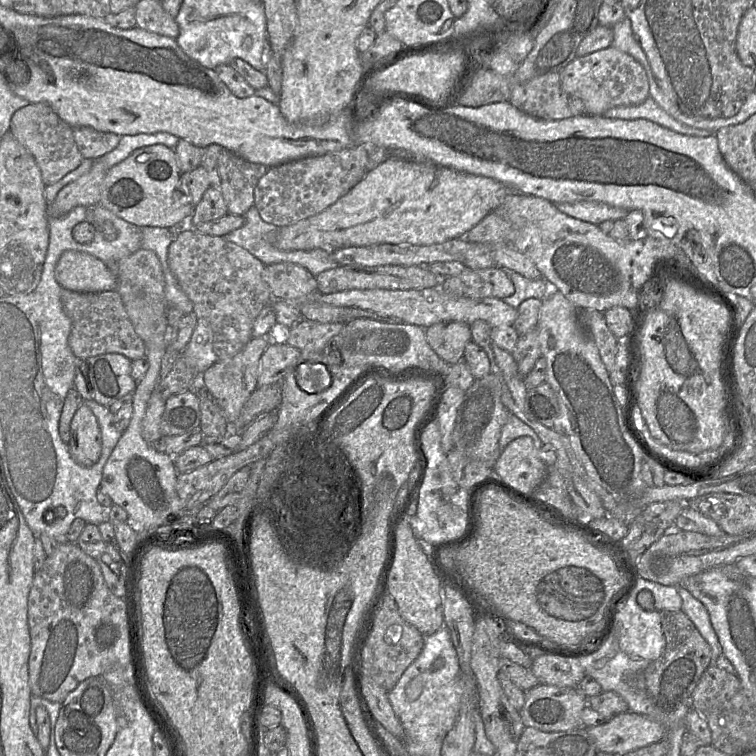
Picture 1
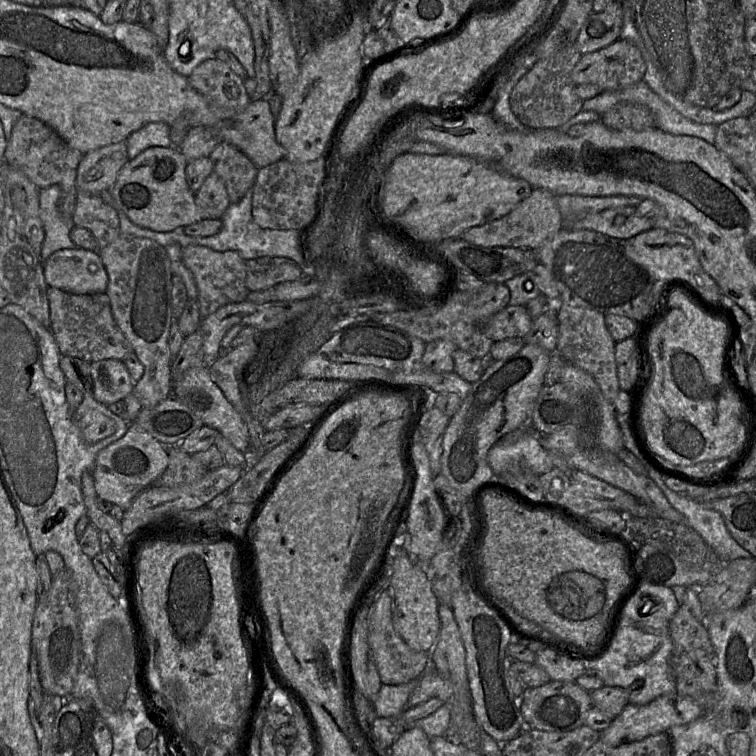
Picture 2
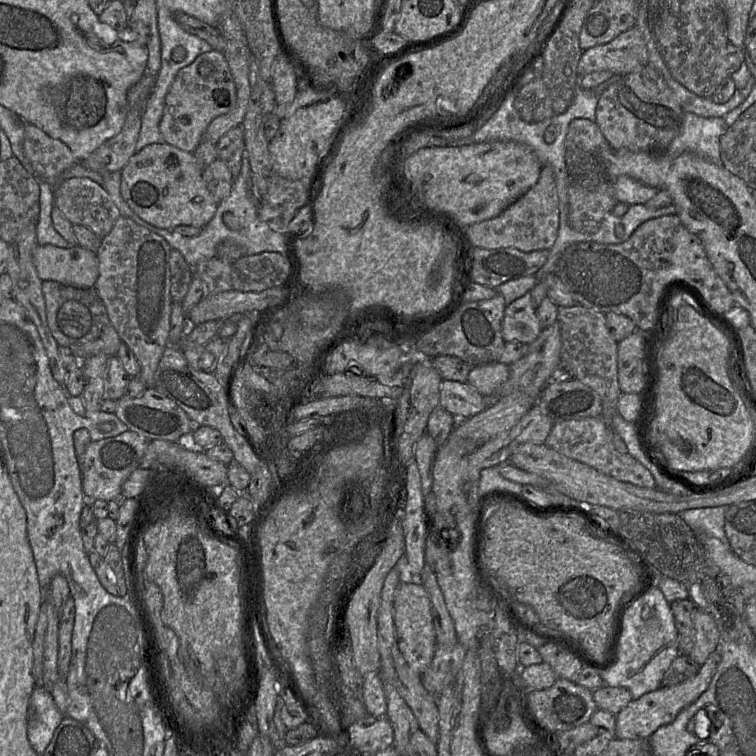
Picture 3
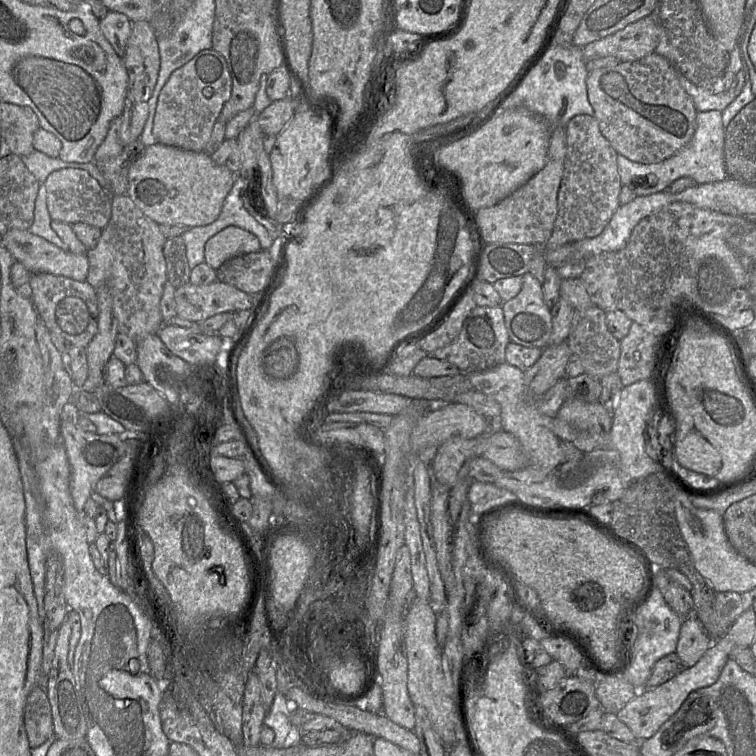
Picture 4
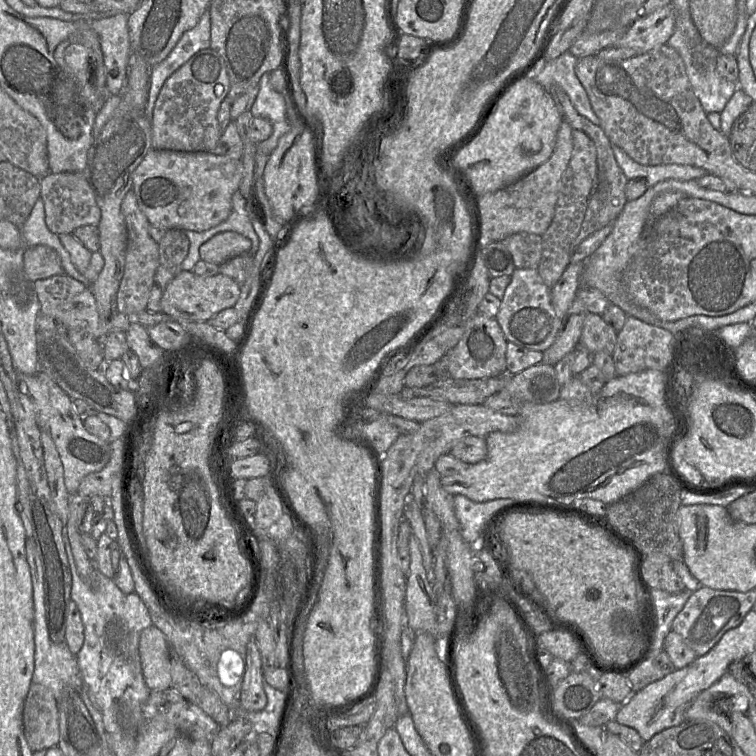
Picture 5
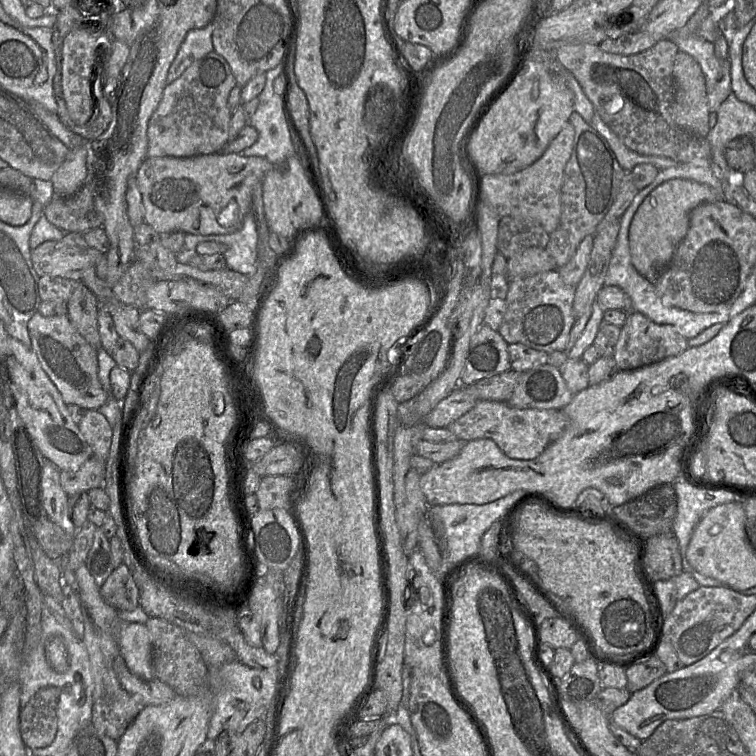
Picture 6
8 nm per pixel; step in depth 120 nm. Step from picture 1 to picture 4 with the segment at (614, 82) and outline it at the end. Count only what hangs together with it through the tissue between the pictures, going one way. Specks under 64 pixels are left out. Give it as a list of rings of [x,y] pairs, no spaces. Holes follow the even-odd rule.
[[[651,16],[583,47],[586,60],[613,56],[620,62],[632,62],[655,52],[659,29]]]

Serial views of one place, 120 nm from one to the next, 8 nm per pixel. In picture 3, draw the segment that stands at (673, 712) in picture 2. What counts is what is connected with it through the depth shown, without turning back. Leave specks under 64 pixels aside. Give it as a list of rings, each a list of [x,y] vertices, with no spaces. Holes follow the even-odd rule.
[[[715,651],[701,665],[695,676],[673,686],[661,686],[638,699],[632,699],[616,714],[615,738],[647,740],[659,727],[672,723],[684,708],[694,703],[708,689],[720,661],[721,655]]]

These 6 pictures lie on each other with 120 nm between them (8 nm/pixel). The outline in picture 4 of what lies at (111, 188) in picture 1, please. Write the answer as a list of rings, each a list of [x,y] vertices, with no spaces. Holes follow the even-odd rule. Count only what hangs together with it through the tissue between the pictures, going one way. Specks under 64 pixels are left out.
[[[161,143],[147,146],[128,172],[127,195],[135,205],[157,224],[205,226],[214,222],[221,213],[224,200],[231,190],[235,173],[227,167],[217,165],[211,156],[201,152],[187,151]]]

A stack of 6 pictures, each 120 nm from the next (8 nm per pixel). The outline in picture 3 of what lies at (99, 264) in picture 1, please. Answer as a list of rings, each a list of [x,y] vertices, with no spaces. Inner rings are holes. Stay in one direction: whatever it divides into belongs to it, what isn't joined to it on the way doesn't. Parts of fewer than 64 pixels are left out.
[[[38,245],[33,251],[33,262],[41,281],[93,288],[99,276],[96,253],[79,245],[69,248]]]

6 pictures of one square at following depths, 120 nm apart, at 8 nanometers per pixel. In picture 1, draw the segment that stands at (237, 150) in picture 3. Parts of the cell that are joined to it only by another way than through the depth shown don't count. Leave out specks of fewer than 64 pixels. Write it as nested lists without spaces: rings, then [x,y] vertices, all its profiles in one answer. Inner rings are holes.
[[[211,144],[204,148],[201,166],[208,173],[211,186],[221,192],[229,214],[243,216],[254,205],[255,187],[268,170],[266,166],[251,163],[218,144]]]

